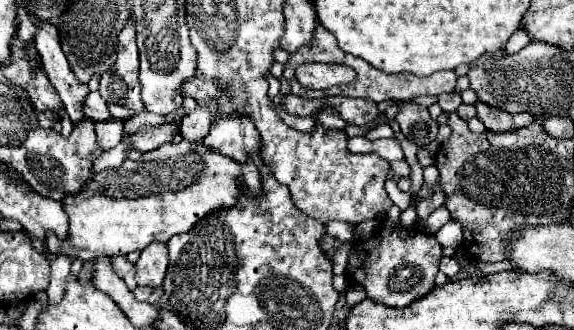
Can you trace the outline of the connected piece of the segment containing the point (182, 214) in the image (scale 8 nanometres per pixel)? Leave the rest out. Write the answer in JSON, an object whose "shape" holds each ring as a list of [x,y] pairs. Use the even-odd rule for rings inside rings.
{"shape":[[[187,140],[179,144],[163,144],[157,150],[143,152],[135,162],[125,160],[117,170],[105,170],[93,174],[77,194],[65,194],[63,210],[69,216],[69,234],[65,240],[59,240],[53,232],[47,232],[45,244],[51,254],[67,254],[81,260],[97,260],[101,256],[129,254],[133,250],[143,250],[151,242],[167,242],[171,236],[189,232],[197,220],[203,220],[209,212],[217,208],[233,206],[241,188],[235,182],[235,176],[243,176],[247,192],[257,196],[261,192],[259,172],[253,164],[237,164],[227,156],[217,156],[209,152],[203,144],[189,144]]]}

